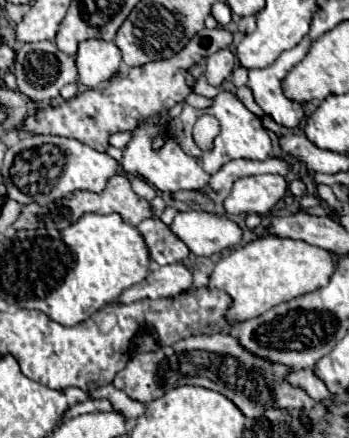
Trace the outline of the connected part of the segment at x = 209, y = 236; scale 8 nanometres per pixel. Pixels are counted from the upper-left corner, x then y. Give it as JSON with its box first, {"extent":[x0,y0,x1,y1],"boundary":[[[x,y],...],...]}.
{"extent":[171,211,241,255],"boundary":[[[185,211],[177,213],[171,223],[171,231],[191,249],[195,255],[221,253],[227,247],[241,243],[241,227],[219,213]]]}

